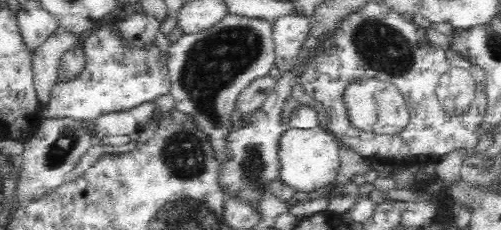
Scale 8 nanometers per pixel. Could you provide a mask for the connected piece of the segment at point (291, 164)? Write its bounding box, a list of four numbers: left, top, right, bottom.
[277,126,339,192]

